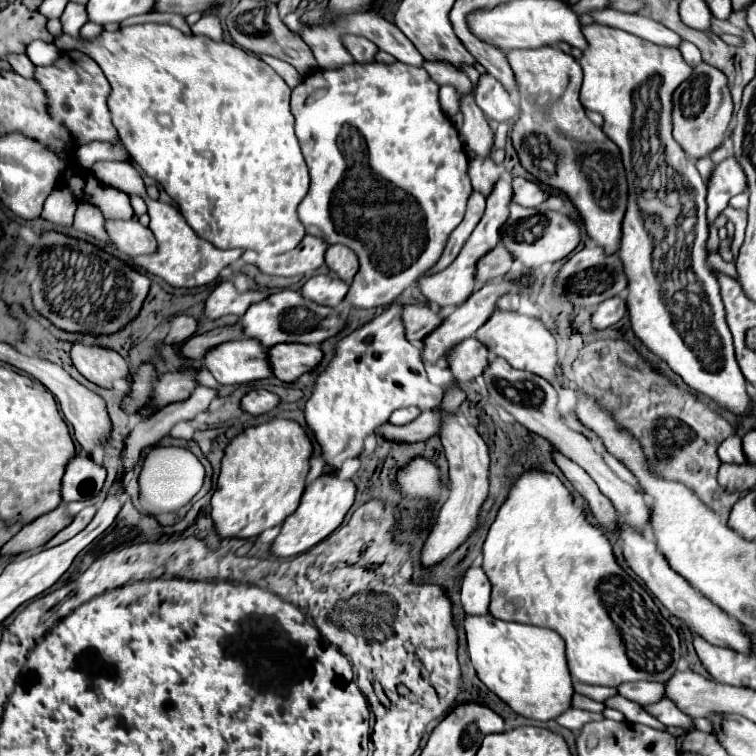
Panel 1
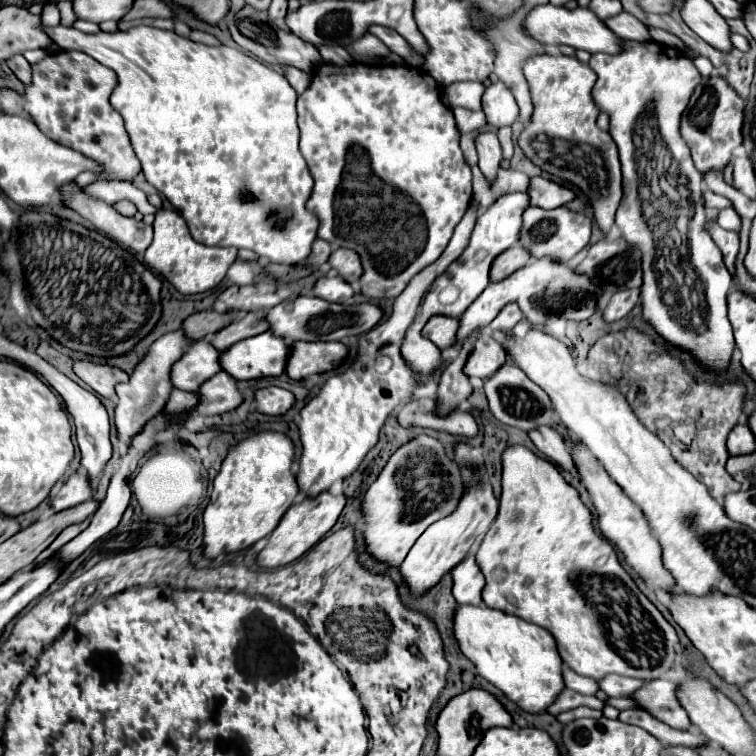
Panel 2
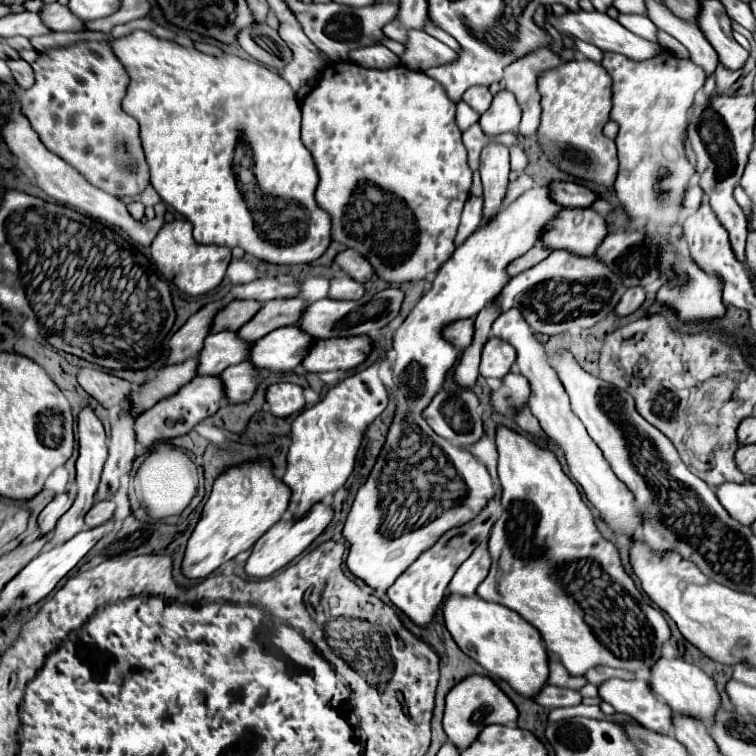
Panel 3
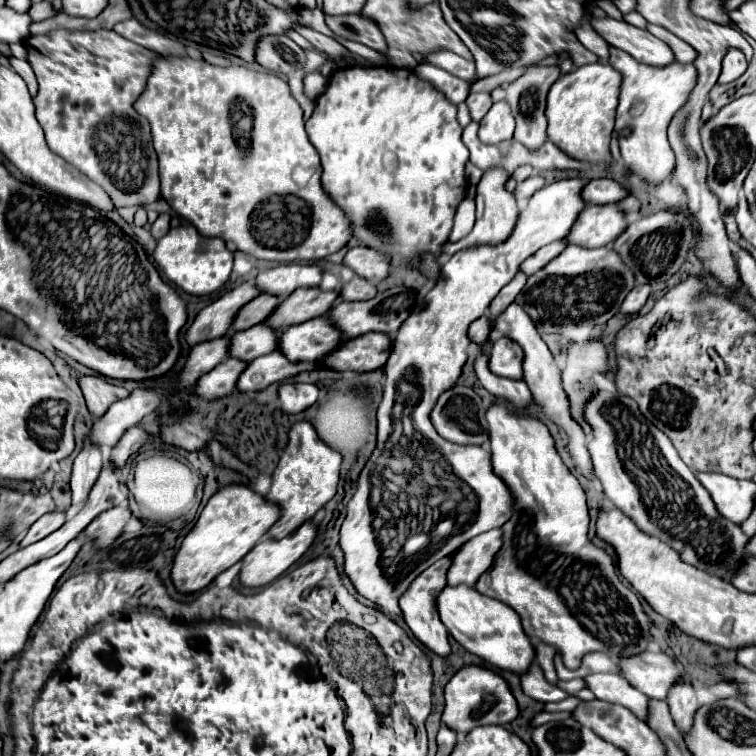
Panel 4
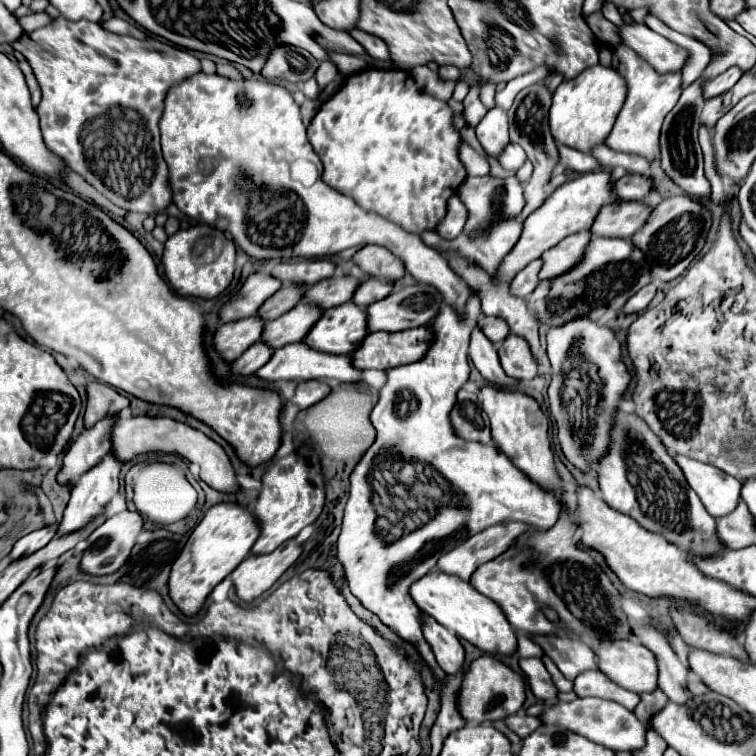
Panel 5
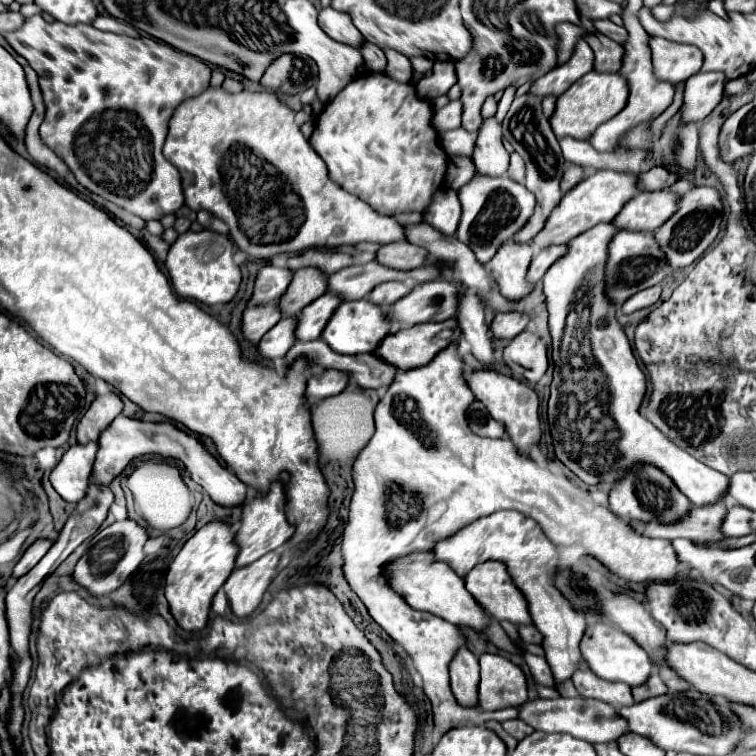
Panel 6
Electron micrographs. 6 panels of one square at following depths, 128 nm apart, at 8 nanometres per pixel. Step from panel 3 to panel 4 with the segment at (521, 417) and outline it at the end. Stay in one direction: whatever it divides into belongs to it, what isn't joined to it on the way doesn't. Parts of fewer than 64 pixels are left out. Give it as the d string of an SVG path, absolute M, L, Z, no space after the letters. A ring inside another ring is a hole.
M478 350L476 354L476 362L474 362L474 370L476 376L480 380L480 384L494 396L508 400L516 410L522 410L530 404L532 394L528 390L528 386L524 384L524 380L512 380L512 378L500 378L496 374L490 372L488 368L488 356Z

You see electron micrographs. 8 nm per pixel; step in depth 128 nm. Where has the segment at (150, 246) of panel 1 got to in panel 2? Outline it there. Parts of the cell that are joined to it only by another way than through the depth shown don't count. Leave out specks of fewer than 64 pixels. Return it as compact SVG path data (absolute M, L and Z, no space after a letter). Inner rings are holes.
M72 180L72 182L66 182L66 184L60 184L60 186L58 186L58 194L60 194L60 200L62 200L64 206L72 208L74 212L78 212L78 214L84 216L86 220L90 220L92 226L94 226L98 232L106 234L108 238L112 238L114 242L118 242L122 248L126 248L126 250L130 250L130 252L134 252L134 254L144 254L146 248L152 244L152 226L144 224L142 220L122 216L120 212L116 212L114 206L110 206L110 204L106 204L106 202L102 202L102 200L90 196L90 194L88 194L82 186L78 186L74 180Z

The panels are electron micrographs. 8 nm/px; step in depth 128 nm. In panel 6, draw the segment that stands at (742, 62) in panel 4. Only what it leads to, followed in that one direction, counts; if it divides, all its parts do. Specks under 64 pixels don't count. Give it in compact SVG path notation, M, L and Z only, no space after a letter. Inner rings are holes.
M698 72L684 82L684 102L680 106L682 124L704 120L722 100L724 90L722 72Z

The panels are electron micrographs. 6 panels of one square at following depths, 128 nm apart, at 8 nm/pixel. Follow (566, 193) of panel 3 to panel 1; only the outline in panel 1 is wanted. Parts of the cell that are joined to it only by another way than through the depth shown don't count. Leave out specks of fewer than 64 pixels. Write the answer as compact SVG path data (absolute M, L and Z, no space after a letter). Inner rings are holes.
M514 178L512 186L514 186L514 202L518 202L520 206L540 206L550 196L536 182L526 178Z

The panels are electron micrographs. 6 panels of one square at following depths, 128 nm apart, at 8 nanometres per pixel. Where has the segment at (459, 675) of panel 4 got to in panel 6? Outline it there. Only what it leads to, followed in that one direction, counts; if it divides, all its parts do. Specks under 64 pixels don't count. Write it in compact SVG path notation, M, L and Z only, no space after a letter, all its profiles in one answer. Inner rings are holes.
M500 654L480 656L482 680L480 680L480 708L500 710L508 706L520 706L528 700L524 672Z

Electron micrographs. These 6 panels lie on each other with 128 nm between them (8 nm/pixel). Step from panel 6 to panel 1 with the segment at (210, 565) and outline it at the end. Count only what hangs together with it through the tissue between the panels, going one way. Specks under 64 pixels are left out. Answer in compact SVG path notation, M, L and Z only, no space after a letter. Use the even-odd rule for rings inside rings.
M274 418L270 422L264 422L260 426L246 428L242 434L238 434L224 452L220 476L216 482L216 492L212 494L212 522L216 534L224 538L256 538L264 530L274 528L282 524L296 508L304 492L304 480L308 474L308 458L312 454L312 442L308 438L308 432L294 420L280 420Z

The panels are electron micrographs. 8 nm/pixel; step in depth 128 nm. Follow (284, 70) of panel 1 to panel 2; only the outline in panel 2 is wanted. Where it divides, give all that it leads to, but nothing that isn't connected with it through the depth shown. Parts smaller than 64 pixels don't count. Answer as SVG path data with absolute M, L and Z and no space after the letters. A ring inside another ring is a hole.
M286 66L286 78L288 78L288 82L292 84L292 88L294 88L298 94L302 94L302 92L310 86L310 80L312 80L310 74L306 74L306 72L302 72L302 70L296 70L296 68L292 68L292 66Z

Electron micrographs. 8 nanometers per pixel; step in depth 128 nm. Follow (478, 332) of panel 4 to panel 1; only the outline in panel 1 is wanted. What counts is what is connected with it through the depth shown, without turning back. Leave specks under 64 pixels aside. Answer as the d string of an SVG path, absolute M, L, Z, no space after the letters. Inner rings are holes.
M408 304L402 310L402 320L406 326L406 338L416 346L422 344L424 338L444 322L444 318L436 310L432 310L430 306L418 308L412 304Z

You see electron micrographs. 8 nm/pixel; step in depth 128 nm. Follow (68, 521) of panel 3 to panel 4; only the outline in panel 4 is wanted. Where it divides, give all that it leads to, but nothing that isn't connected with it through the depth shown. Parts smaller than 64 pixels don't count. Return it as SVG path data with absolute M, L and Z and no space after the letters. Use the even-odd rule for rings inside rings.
M84 440L84 450L76 456L74 460L74 470L72 470L72 504L78 506L88 498L88 492L92 490L100 470L104 466L104 456L102 450L88 440Z

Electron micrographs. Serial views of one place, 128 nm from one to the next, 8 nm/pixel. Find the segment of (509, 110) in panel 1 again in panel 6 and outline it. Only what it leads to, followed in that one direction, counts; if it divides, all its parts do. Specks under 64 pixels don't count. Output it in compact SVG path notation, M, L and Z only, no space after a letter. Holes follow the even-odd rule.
M496 118L484 120L472 154L476 172L482 176L504 176L508 170L508 152L502 146L502 128Z

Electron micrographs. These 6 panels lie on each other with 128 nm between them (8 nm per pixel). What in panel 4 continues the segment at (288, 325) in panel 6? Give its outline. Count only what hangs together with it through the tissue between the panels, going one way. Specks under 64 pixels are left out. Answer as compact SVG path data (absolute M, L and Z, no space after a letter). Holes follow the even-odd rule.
M236 358L224 360L222 364L218 364L214 370L204 374L196 382L196 386L194 386L196 394L204 400L216 400L216 398L232 394L236 388L236 380L238 380L240 372L244 372L246 366L248 366L248 362L244 362L244 360L236 360Z

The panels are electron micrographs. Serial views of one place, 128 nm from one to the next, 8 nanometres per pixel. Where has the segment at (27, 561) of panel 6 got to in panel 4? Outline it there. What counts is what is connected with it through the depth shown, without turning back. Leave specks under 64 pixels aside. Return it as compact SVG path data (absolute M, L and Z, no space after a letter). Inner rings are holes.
M56 510L56 512L50 512L50 514L44 514L40 520L36 520L36 522L30 526L28 534L26 534L26 536L22 538L22 542L20 542L20 548L30 546L30 544L46 538L48 534L52 534L54 530L58 530L64 522L66 522L66 514L62 514L62 512L58 512L58 510Z

